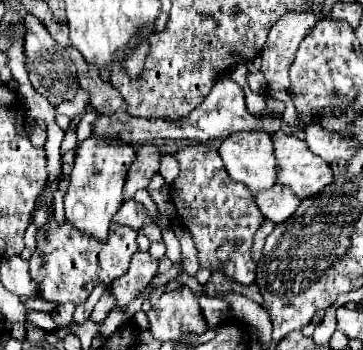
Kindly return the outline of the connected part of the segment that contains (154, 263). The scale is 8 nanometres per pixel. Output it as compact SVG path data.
M136 252L132 256L132 264L128 268L128 272L124 276L120 276L116 282L112 282L112 292L118 300L118 306L124 308L126 304L130 304L138 292L142 292L150 280L156 276L158 272L158 260L152 258L148 252Z

